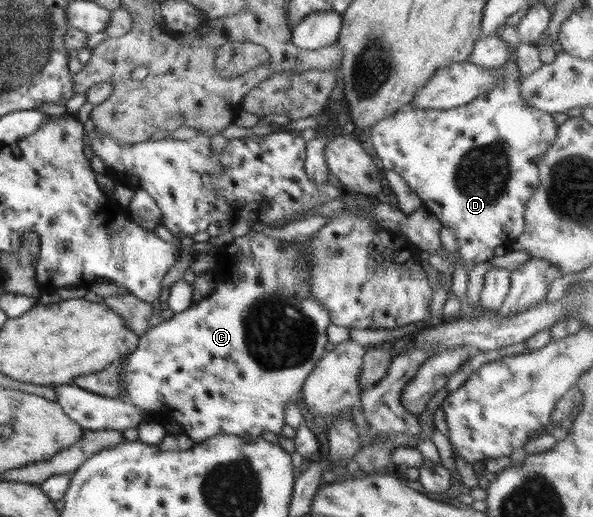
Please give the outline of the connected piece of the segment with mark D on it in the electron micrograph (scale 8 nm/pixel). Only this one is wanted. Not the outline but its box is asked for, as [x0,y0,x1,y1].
[370,26,558,264]

